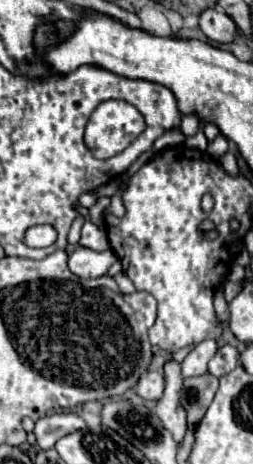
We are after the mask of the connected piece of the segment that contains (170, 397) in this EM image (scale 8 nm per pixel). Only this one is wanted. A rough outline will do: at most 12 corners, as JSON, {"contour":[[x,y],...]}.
{"contour":[[164,365],[166,385],[156,413],[178,443],[186,433],[186,411],[180,403],[182,367]]}

